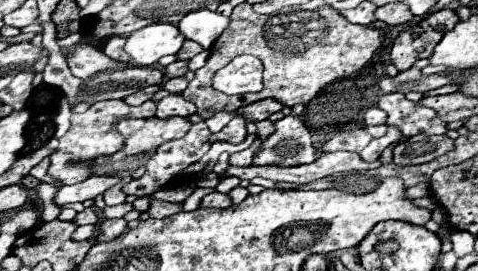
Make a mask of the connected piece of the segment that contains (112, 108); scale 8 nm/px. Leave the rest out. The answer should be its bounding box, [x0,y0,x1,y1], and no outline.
[48,100,156,184]

